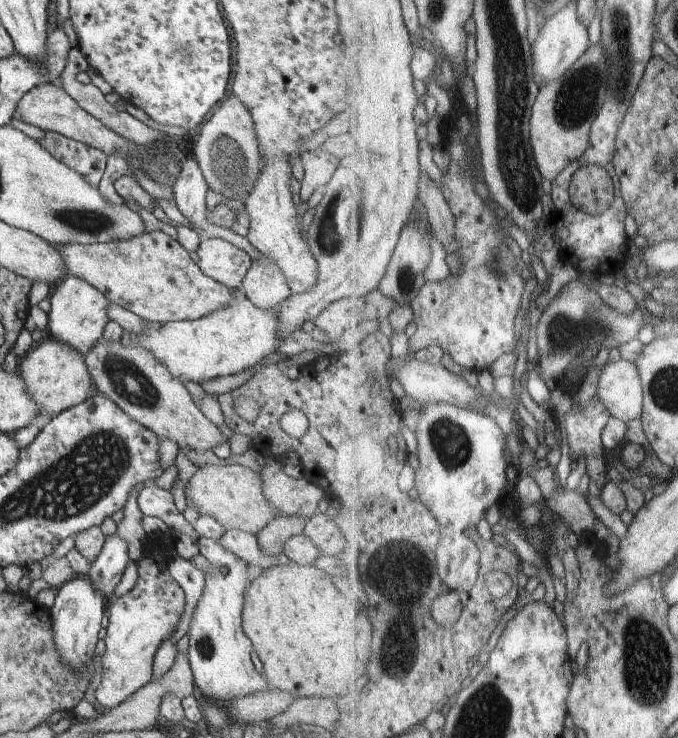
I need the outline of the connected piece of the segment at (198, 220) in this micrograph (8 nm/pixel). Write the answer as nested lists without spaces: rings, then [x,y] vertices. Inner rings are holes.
[[[183,159],[181,170],[171,187],[173,200],[178,210],[192,224],[192,229],[196,231],[201,241],[221,238],[244,250],[253,263],[254,260],[260,258],[262,255],[260,252],[256,256],[252,254],[252,244],[246,240],[245,236],[220,226],[214,226],[206,218],[206,194],[209,188],[196,159]]]

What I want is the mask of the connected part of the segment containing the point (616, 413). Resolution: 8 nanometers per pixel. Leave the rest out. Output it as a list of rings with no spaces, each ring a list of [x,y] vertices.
[[[610,361],[598,376],[598,396],[608,404],[614,417],[633,421],[644,416],[646,386],[637,362]]]

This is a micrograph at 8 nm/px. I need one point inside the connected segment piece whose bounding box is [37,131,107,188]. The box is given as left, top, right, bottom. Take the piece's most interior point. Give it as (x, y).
(90, 163)

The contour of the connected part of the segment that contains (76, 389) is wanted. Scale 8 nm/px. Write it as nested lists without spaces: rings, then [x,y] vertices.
[[[47,335],[43,341],[34,344],[22,358],[20,376],[24,380],[30,398],[40,406],[42,415],[54,417],[63,410],[84,402],[91,393],[95,392],[85,356],[82,356],[78,350],[74,350],[72,346]]]

